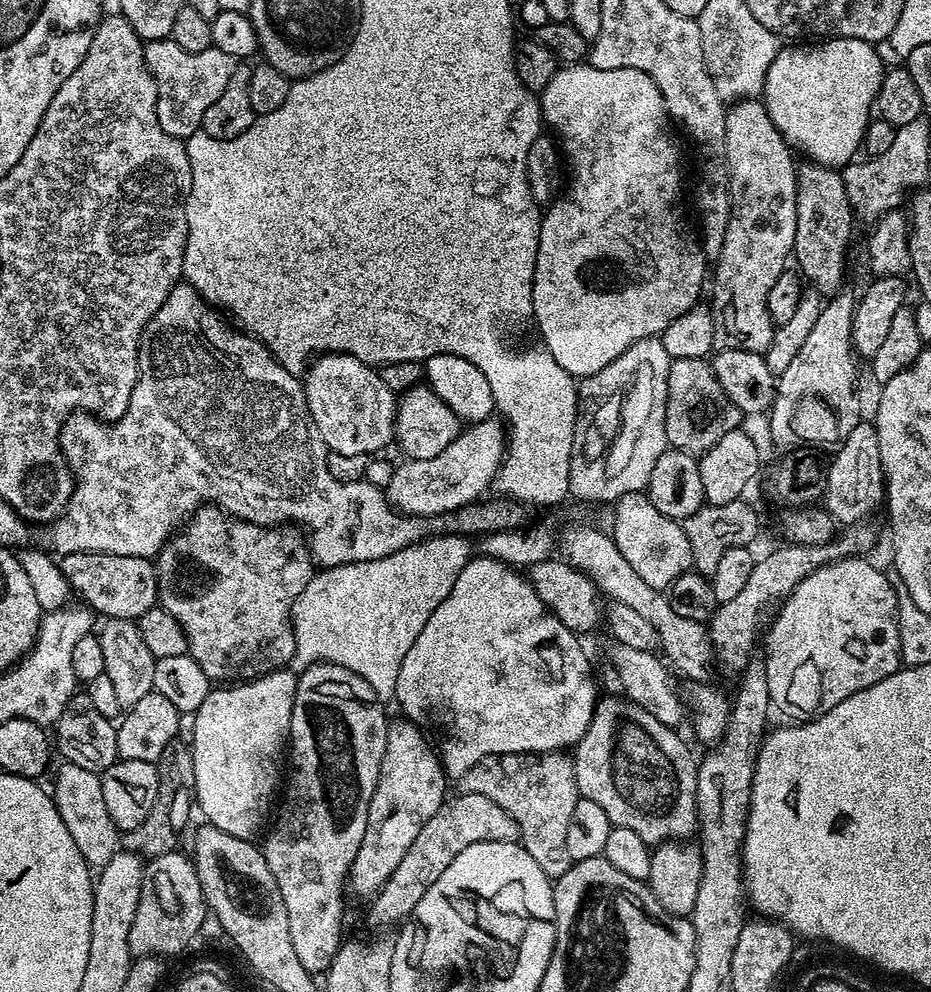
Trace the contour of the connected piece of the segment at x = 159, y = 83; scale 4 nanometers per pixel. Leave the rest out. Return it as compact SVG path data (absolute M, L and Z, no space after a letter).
M171 38L147 41L144 61L158 90L158 122L166 134L181 138L201 131L206 110L210 110L222 90L226 90L226 82L230 82L230 74L234 74L238 63L237 57L213 47L201 52L187 52Z

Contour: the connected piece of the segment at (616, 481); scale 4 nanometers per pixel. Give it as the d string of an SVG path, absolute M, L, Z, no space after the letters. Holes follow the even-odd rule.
M659 336L642 338L634 342L614 363L624 370L618 374L634 374L638 376L634 382L634 398L632 398L632 450L626 452L626 462L594 462L588 466L584 460L570 460L569 493L580 500L593 500L596 504L611 505L622 494L644 492L648 486L650 470L654 470L654 462L669 447L666 438L666 394L668 393L668 375L673 359L666 354L666 346L662 346ZM586 466L586 468L584 468Z

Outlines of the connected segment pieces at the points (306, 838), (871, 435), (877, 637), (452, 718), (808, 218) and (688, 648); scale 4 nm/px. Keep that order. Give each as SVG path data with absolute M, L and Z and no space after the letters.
M312 664L309 668L299 673L296 681L296 693L294 694L294 710L292 721L288 731L290 741L290 756L292 752L292 781L288 784L288 793L284 796L284 809L276 820L276 829L265 838L262 843L262 851L266 862L269 864L270 872L278 889L282 894L282 901L286 906L286 915L290 924L290 942L294 942L294 950L298 954L298 962L306 966L306 970L313 974L327 973L336 953L340 950L344 932L344 892L346 896L346 885L348 882L348 871L352 869L354 858L358 854L358 846L362 846L362 838L366 834L366 814L370 810L370 798L374 798L374 790L378 786L380 767L384 751L388 745L389 717L384 717L385 705L370 685L362 679L354 670L346 670L341 664Z
M861 422L846 434L843 444L835 449L836 457L832 465L827 465L824 478L822 504L826 511L836 519L837 525L859 524L876 507L886 500L886 479L884 467L880 464L880 447L875 427L871 423Z
M847 556L845 560L832 560L829 564L824 564L818 570L814 570L788 595L787 600L779 605L780 613L776 616L776 621L772 624L772 629L768 632L768 641L764 644L762 659L766 666L766 682L770 686L771 707L776 708L787 719L792 722L803 722L814 720L816 717L834 710L838 702L843 702L845 698L850 698L850 694L858 694L858 690L866 690L874 686L874 682L882 682L882 678L890 678L890 674L900 671L902 661L900 659L900 618L898 615L898 595L892 589L892 584L871 564L871 559L863 556Z
M477 555L475 558L469 559L468 565L460 571L458 578L454 578L454 586L450 586L450 594L446 594L446 598L442 598L438 610L434 610L434 614L430 614L430 619L426 621L426 626L422 626L422 634L418 634L418 638L414 638L414 646L410 646L410 650L406 650L406 658L402 658L398 670L395 703L400 703L400 708L404 711L401 713L413 722L428 720L431 718L432 712L436 712L437 718L444 723L444 728L448 731L448 737L444 740L442 763L445 773L449 777L463 776L466 770L470 770L470 766L474 766L474 762L494 754L554 752L571 749L580 741L582 734L586 734L598 699L597 677L595 675L592 677L592 664L588 661L583 646L576 640L579 640L577 633L564 626L558 617L549 611L549 608L539 600L531 582L515 567L494 557Z
M804 162L796 170L796 205L798 226L794 229L794 264L799 275L808 280L821 297L831 298L845 287L844 263L848 260L848 243L852 240L854 213L848 201L844 177L825 164Z
M572 528L564 537L559 537L558 548L559 551L564 551L563 559L584 572L605 597L609 596L609 601L630 606L641 618L646 618L650 626L654 626L660 639L659 651L677 673L680 671L682 675L689 676L687 679L692 682L704 682L709 679L712 664L714 668L714 653L707 627L677 614L670 606L667 595L663 591L659 592L656 584L644 581L632 569L630 562L622 558L622 550L618 550L607 531L599 532L596 528Z

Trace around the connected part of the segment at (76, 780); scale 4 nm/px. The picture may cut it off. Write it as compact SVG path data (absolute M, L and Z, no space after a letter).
M67 762L61 765L56 772L56 785L50 788L52 801L56 804L58 814L62 814L62 822L66 822L66 830L70 830L70 838L74 838L74 846L78 846L89 868L102 869L121 847L122 833L106 810L100 776L90 770L82 770L82 766Z

